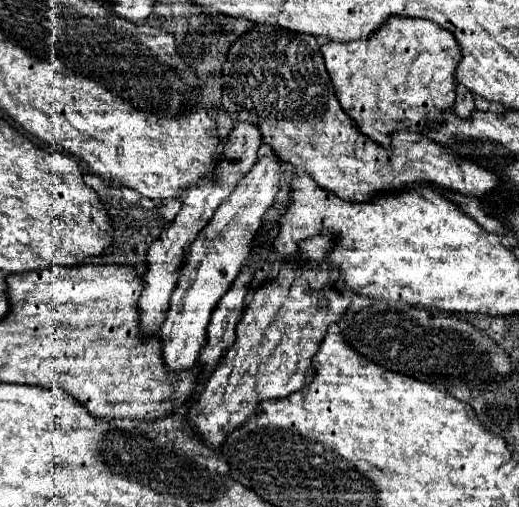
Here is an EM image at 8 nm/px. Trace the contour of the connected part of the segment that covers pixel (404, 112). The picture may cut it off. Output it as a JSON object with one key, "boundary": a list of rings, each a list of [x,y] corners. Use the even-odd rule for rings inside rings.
{"boundary":[[[389,17],[369,41],[329,41],[321,53],[343,111],[379,145],[389,147],[391,135],[399,129],[435,131],[443,113],[455,105],[455,69],[461,61],[461,47],[451,31],[437,23]]]}

